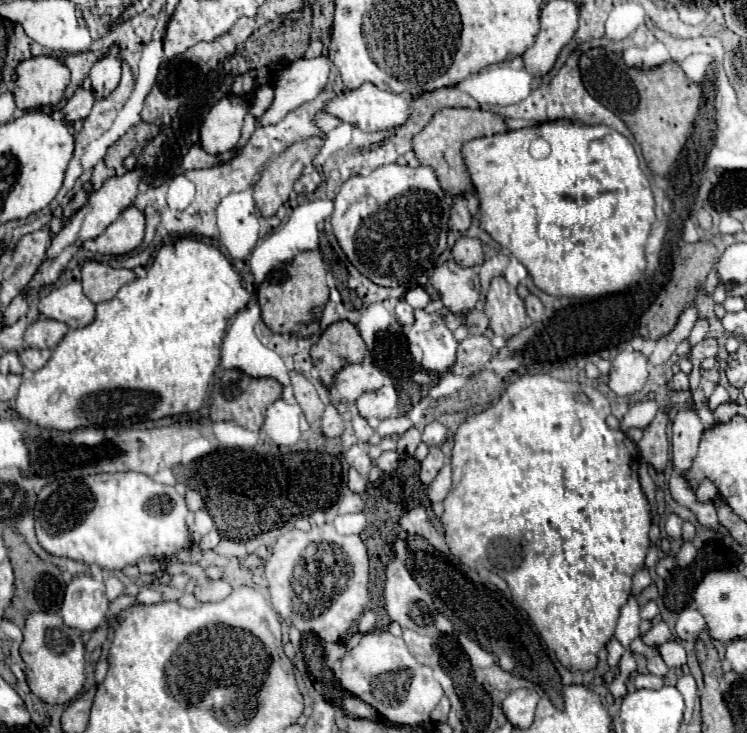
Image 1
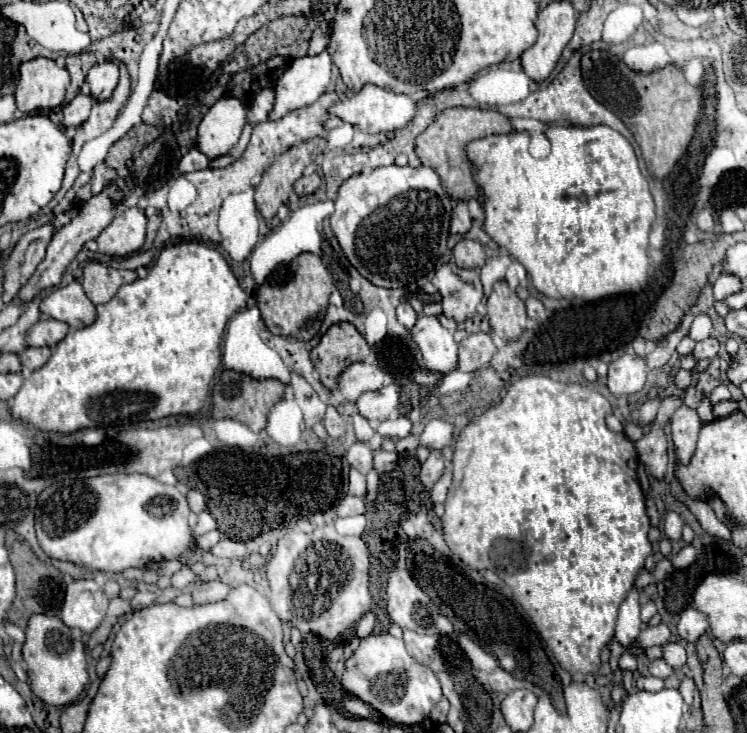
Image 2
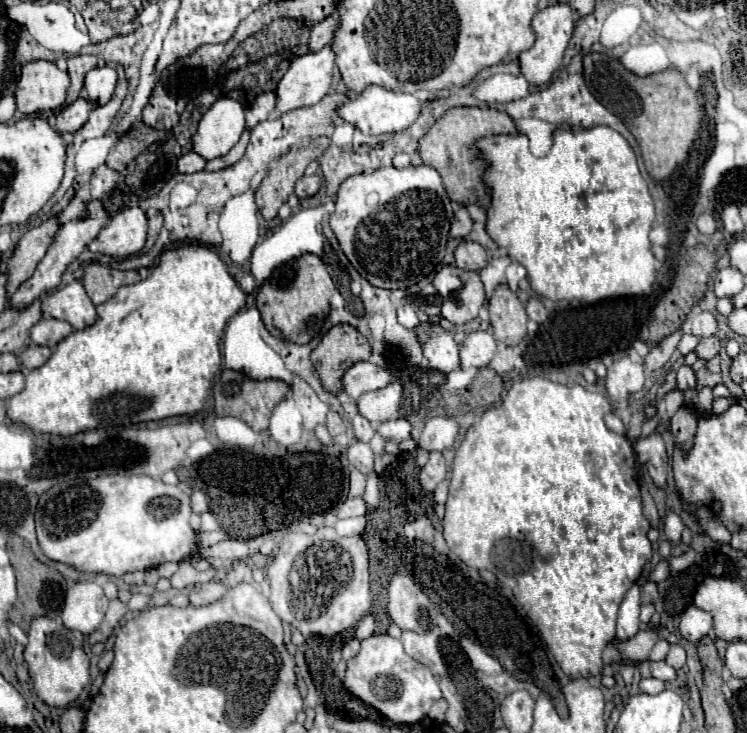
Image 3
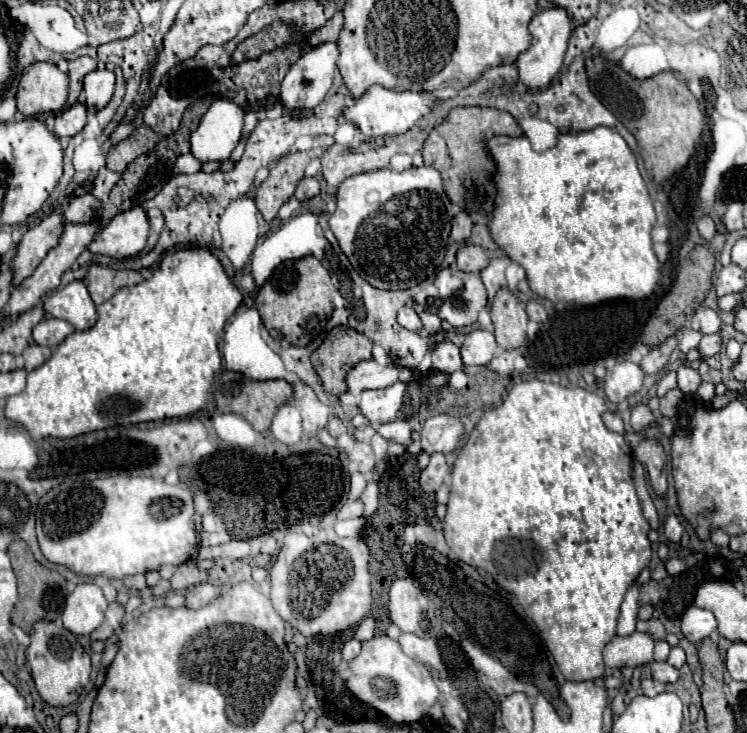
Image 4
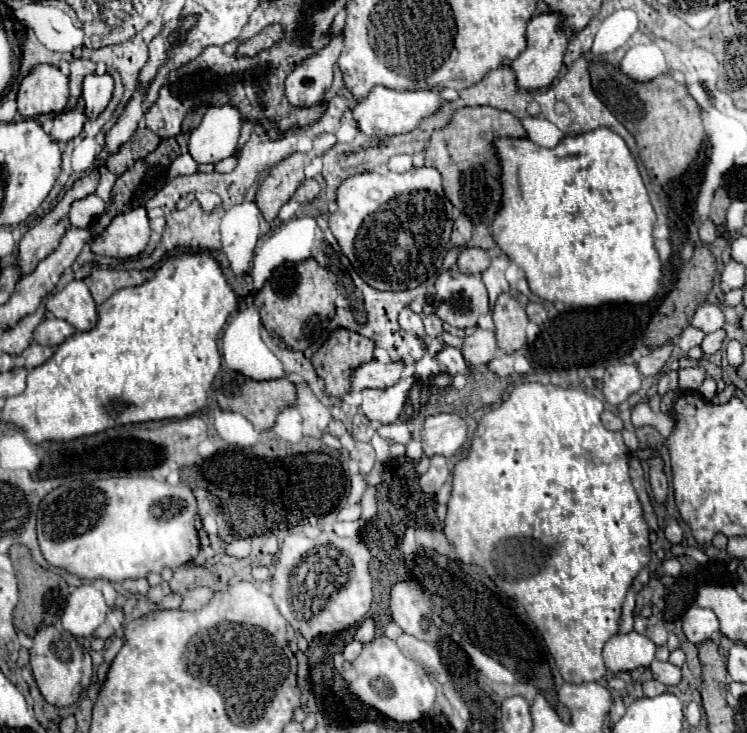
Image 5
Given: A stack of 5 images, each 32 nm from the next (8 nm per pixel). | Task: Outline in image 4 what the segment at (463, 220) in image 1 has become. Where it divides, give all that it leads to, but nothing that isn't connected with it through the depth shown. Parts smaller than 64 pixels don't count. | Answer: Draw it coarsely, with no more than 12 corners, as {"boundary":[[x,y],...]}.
{"boundary":[[460,210],[452,222],[450,238],[464,242],[470,236],[472,220]]}

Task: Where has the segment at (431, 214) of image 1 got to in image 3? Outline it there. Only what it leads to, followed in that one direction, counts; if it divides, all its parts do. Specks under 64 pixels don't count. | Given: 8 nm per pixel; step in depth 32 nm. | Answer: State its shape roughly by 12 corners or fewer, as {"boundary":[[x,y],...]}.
{"boundary":[[430,166],[340,184],[330,228],[378,288],[446,254],[454,204]]}

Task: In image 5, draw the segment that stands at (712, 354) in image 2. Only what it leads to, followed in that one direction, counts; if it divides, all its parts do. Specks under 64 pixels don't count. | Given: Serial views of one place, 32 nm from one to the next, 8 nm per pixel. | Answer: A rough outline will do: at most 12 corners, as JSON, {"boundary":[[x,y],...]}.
{"boundary":[[724,330],[706,334],[700,348],[712,356],[722,348]]}

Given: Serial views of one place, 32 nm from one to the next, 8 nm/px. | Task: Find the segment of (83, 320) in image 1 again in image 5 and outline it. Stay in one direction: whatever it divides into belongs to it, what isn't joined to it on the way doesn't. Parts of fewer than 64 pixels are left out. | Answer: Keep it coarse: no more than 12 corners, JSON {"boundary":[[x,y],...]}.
{"boundary":[[82,280],[46,298],[76,330],[94,328],[96,304]]}

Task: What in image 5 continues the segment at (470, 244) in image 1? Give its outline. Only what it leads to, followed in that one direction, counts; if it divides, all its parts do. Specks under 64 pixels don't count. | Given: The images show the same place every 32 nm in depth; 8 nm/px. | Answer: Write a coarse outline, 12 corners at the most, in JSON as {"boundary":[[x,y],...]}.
{"boundary":[[462,248],[458,270],[482,274],[490,256],[482,248]]}

